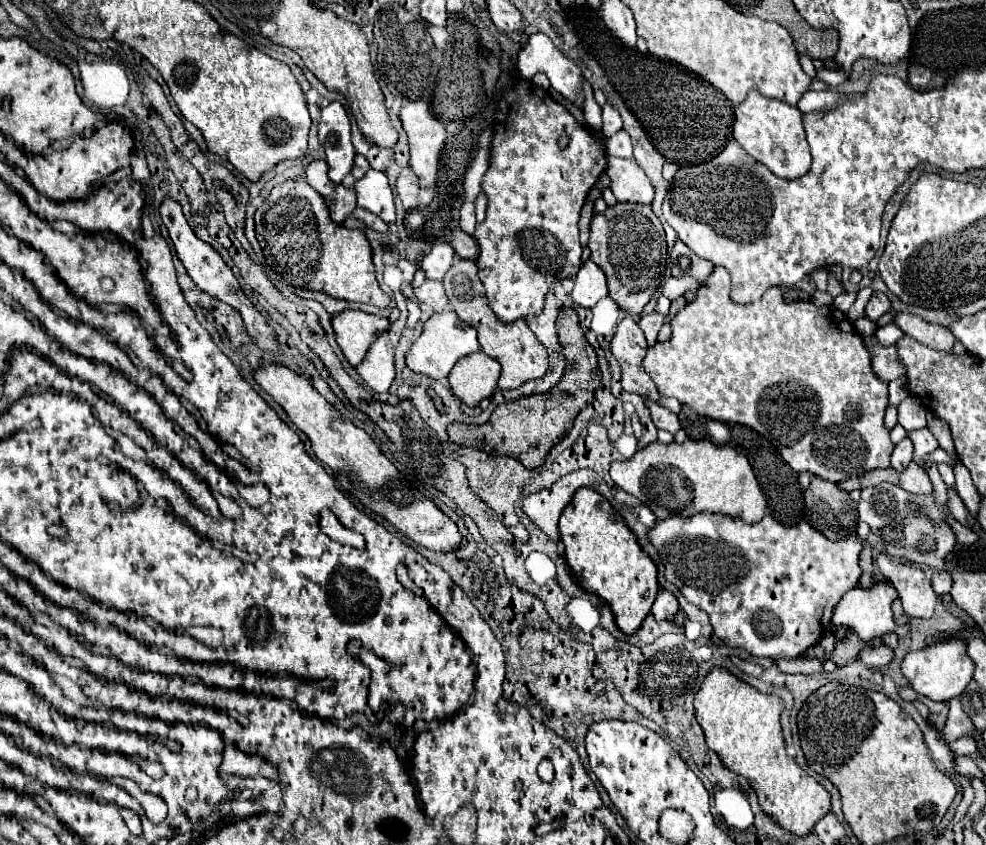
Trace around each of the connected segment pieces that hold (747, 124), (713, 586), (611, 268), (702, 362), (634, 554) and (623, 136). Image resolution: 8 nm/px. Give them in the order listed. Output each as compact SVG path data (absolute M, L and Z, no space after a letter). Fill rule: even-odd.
M748 94L748 98L734 112L732 134L736 142L758 162L770 168L776 176L798 180L810 170L810 150L802 126L802 112L780 100L768 100L762 94Z
M700 512L690 518L670 516L668 520L658 520L656 526L650 528L648 538L664 560L666 580L676 584L688 602L708 612L716 636L732 648L744 646L752 656L768 656L774 660L796 658L818 644L830 628L836 604L862 576L858 562L864 542L858 534L834 542L814 530L806 520L782 524L770 512L766 512L758 524L712 512Z
M624 202L608 208L604 214L594 214L588 246L592 252L590 260L596 262L608 278L610 298L628 312L642 312L662 284L666 270L666 238L652 208Z
M716 266L714 272L708 276L708 280L700 286L696 300L688 302L684 306L684 310L680 310L676 314L676 318L670 322L672 324L670 340L682 340L682 342L666 341L648 348L643 360L645 371L656 382L660 392L662 392L662 388L672 390L672 394L662 392L662 396L672 396L672 398L680 400L680 404L688 404L700 416L708 416L708 418L722 420L722 422L738 422L738 424L750 426L752 430L758 430L762 436L772 440L772 444L780 450L782 458L792 466L794 472L810 472L810 474L820 476L830 482L844 482L844 480L856 478L860 474L866 474L868 470L874 470L874 468L888 468L892 450L894 450L894 444L890 440L890 430L884 426L884 412L888 408L888 382L884 382L882 378L876 376L876 372L872 368L872 356L862 340L862 336L872 336L876 332L878 324L864 316L864 318L856 320L852 326L850 320L846 318L846 314L842 314L834 306L816 306L814 302L784 302L780 286L768 288L766 294L758 302L750 302L750 304L736 304L730 298L730 290L732 290L732 282L730 282L728 270L722 266Z
M580 488L560 516L560 536L566 546L564 556L586 592L600 596L616 614L616 622L624 634L634 634L650 614L654 598L660 590L658 568L642 550L636 534L610 502L596 490Z
M620 130L620 132L616 132L614 136L608 138L606 152L608 152L608 156L634 160L634 156L632 156L632 142L630 142L630 136L624 130Z

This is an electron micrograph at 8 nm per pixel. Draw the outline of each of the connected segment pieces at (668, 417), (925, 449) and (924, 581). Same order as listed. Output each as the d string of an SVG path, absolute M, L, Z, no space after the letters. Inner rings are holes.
M646 400L646 404L648 404L648 408L650 408L652 422L656 424L656 428L660 428L660 430L668 430L670 434L676 434L676 432L680 430L680 420L678 420L676 414L672 414L670 410L658 406L656 402Z
M926 428L908 432L908 438L914 442L914 462L918 462L918 464L922 464L922 456L926 456L938 448L936 438Z
M884 552L878 554L876 564L882 574L896 586L908 616L930 618L934 614L938 594L932 590L930 578L924 570L912 568L908 564L894 564L888 556L884 556Z

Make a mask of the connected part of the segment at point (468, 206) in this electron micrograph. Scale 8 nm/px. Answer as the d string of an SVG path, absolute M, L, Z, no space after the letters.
M464 202L462 208L460 208L460 228L474 236L474 230L476 230L476 216L474 216L474 204L472 202Z

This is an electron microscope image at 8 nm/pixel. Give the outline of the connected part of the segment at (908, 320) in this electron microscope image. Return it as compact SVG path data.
M908 312L896 314L894 324L900 326L906 336L910 336L910 338L918 340L920 344L926 344L938 352L950 352L954 348L956 338L942 324L930 324L930 322L922 320L920 316L914 316Z

